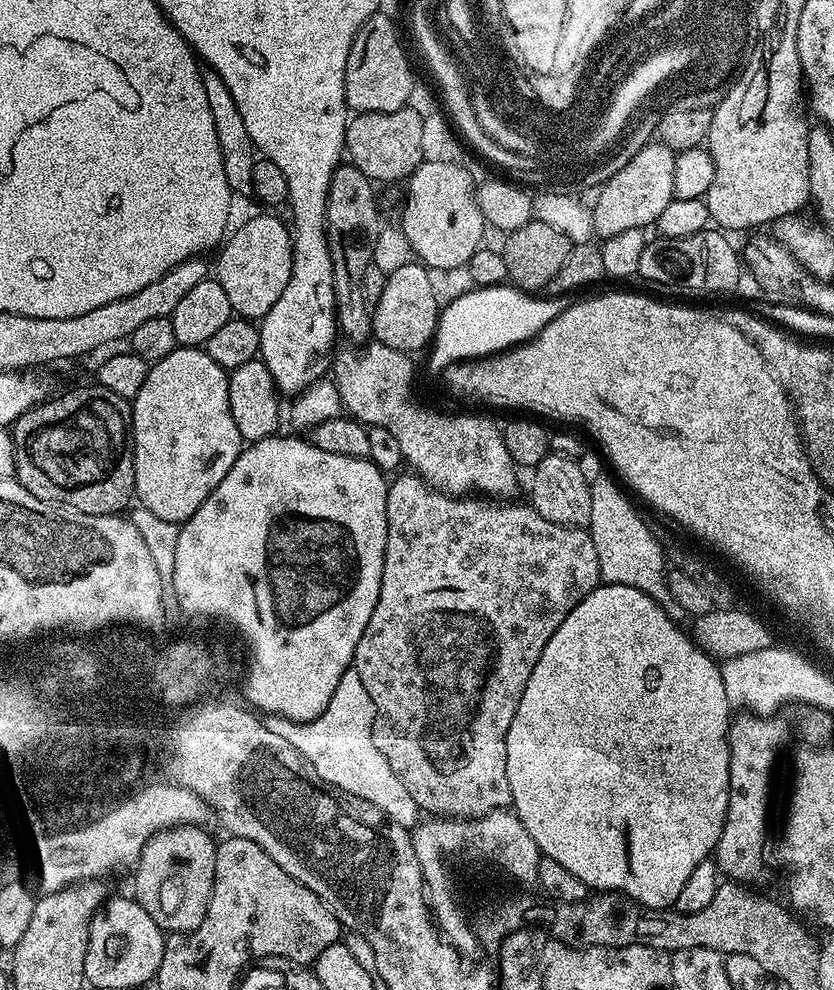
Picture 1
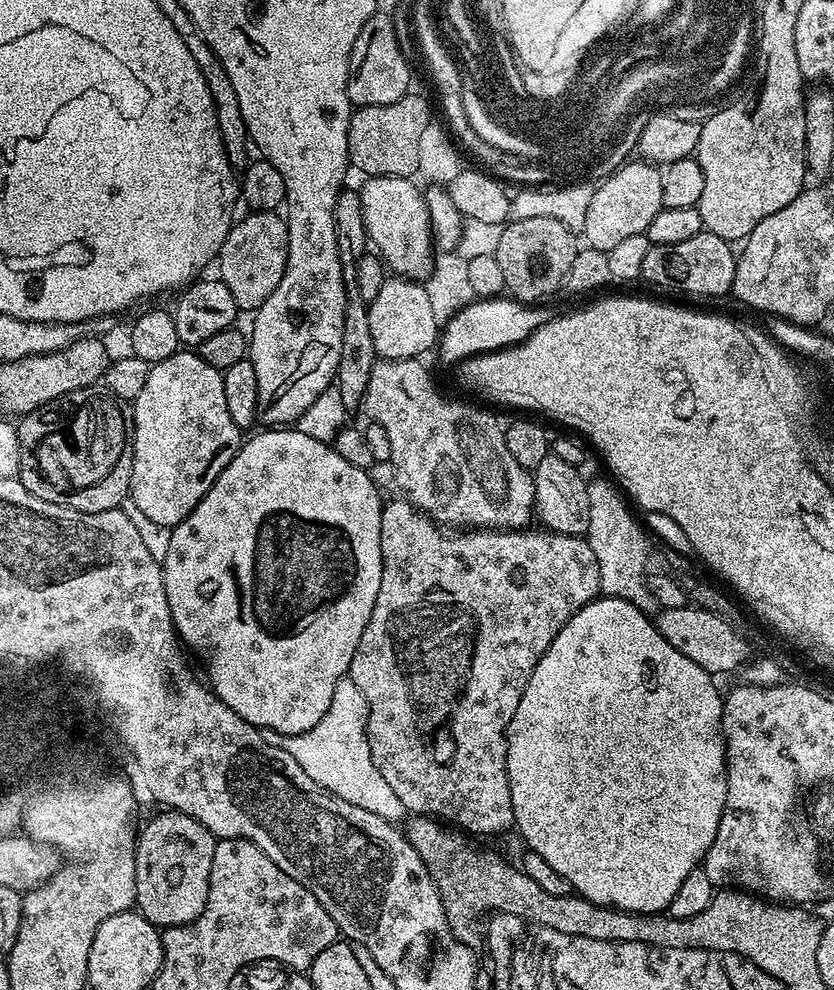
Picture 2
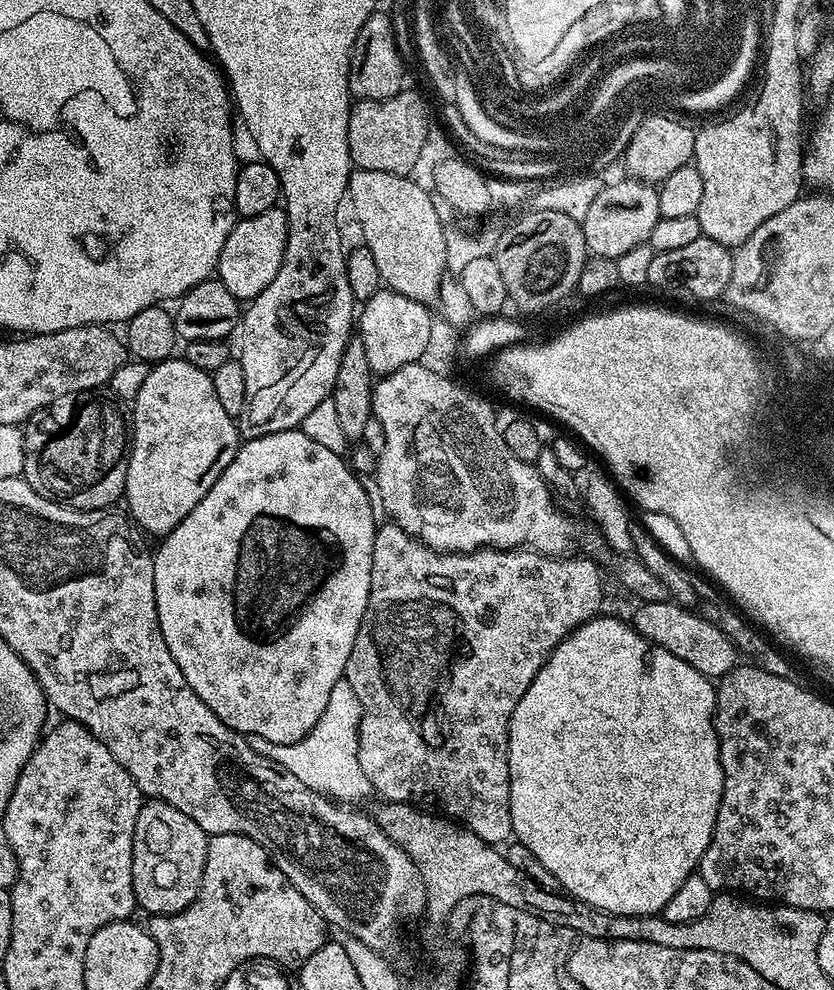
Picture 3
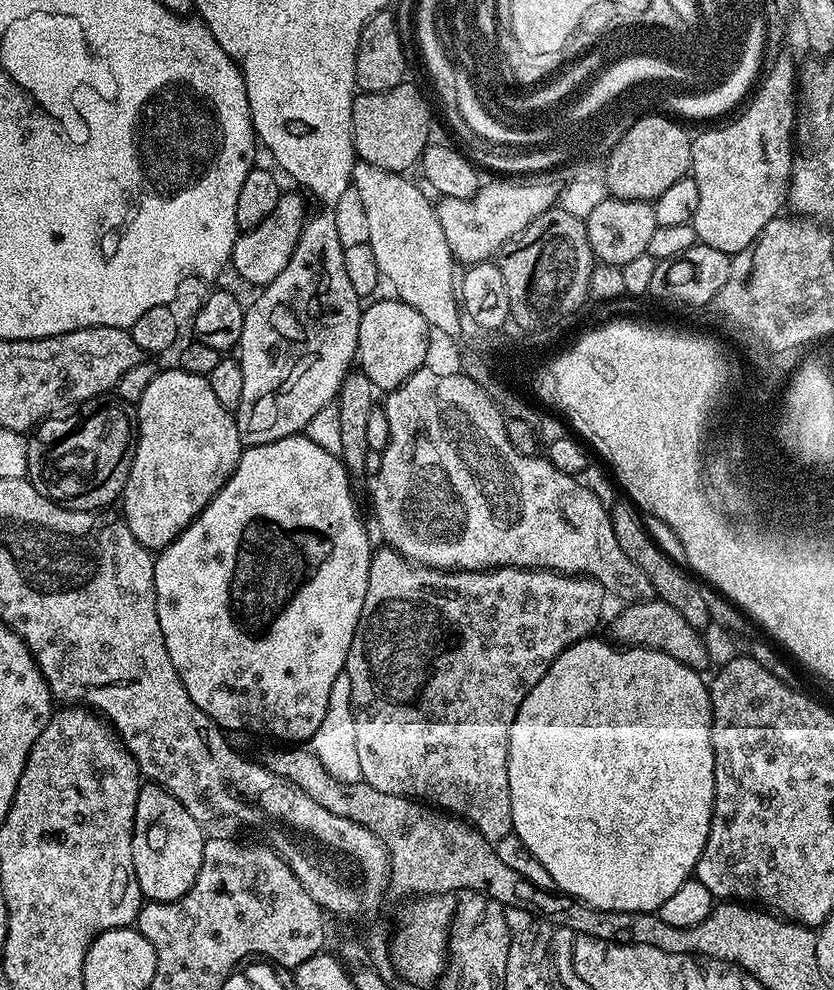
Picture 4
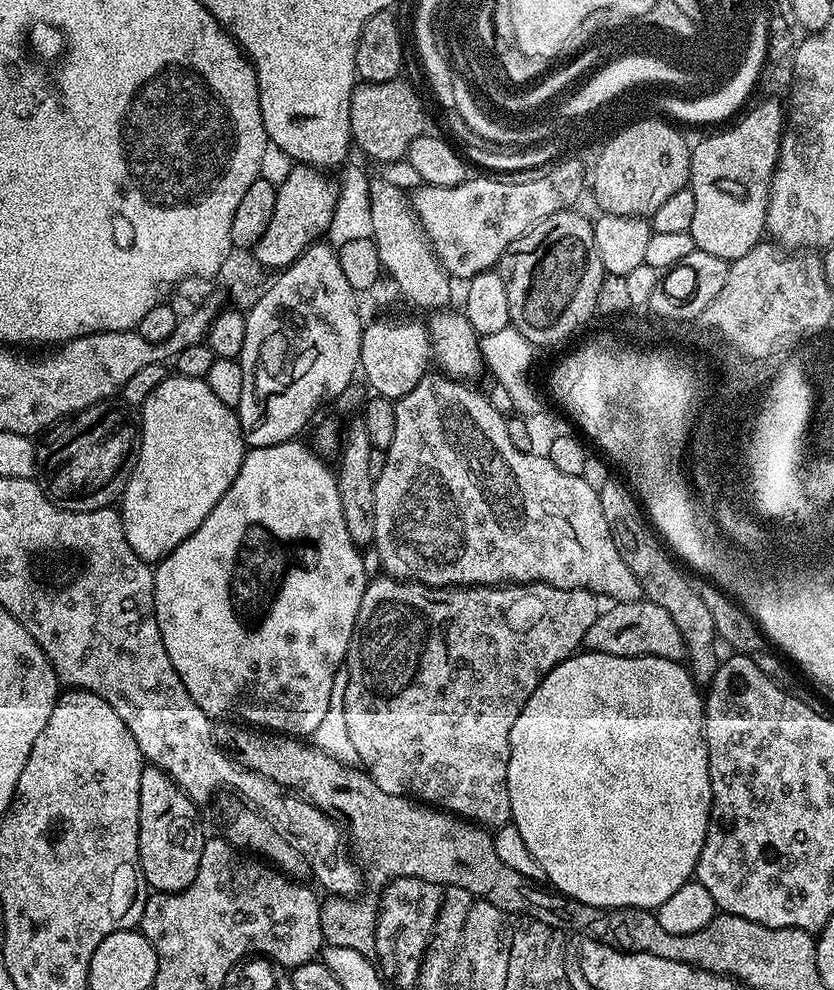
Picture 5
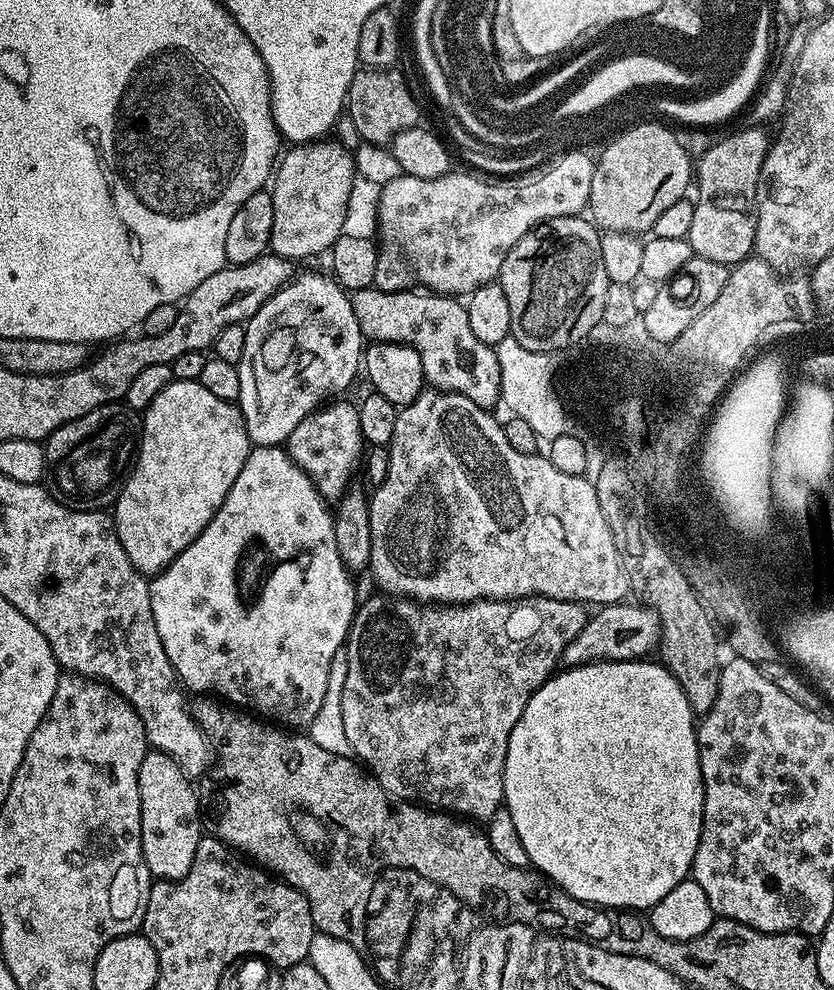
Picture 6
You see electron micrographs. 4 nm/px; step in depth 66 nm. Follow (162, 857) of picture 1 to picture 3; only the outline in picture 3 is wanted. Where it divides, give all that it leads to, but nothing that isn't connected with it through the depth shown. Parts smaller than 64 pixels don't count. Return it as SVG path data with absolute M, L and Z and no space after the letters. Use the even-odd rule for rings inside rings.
M145 799L134 826L132 885L136 903L152 916L173 916L190 906L202 886L208 833L165 800Z

